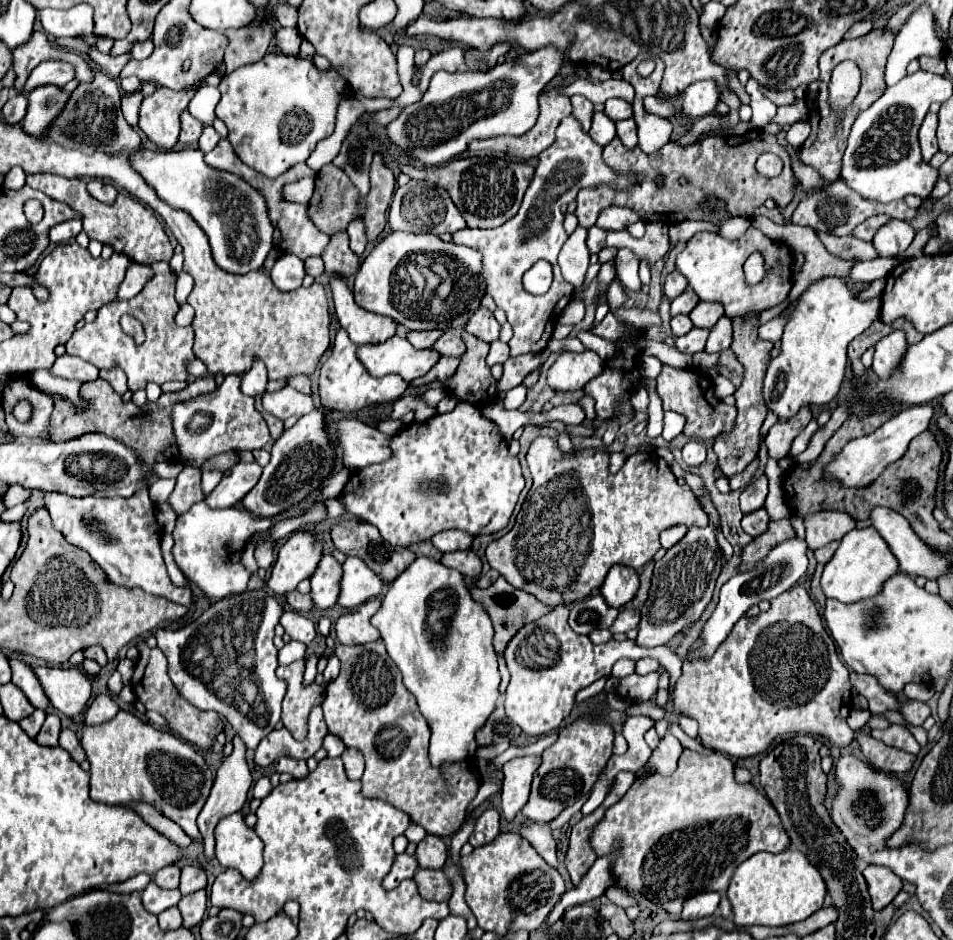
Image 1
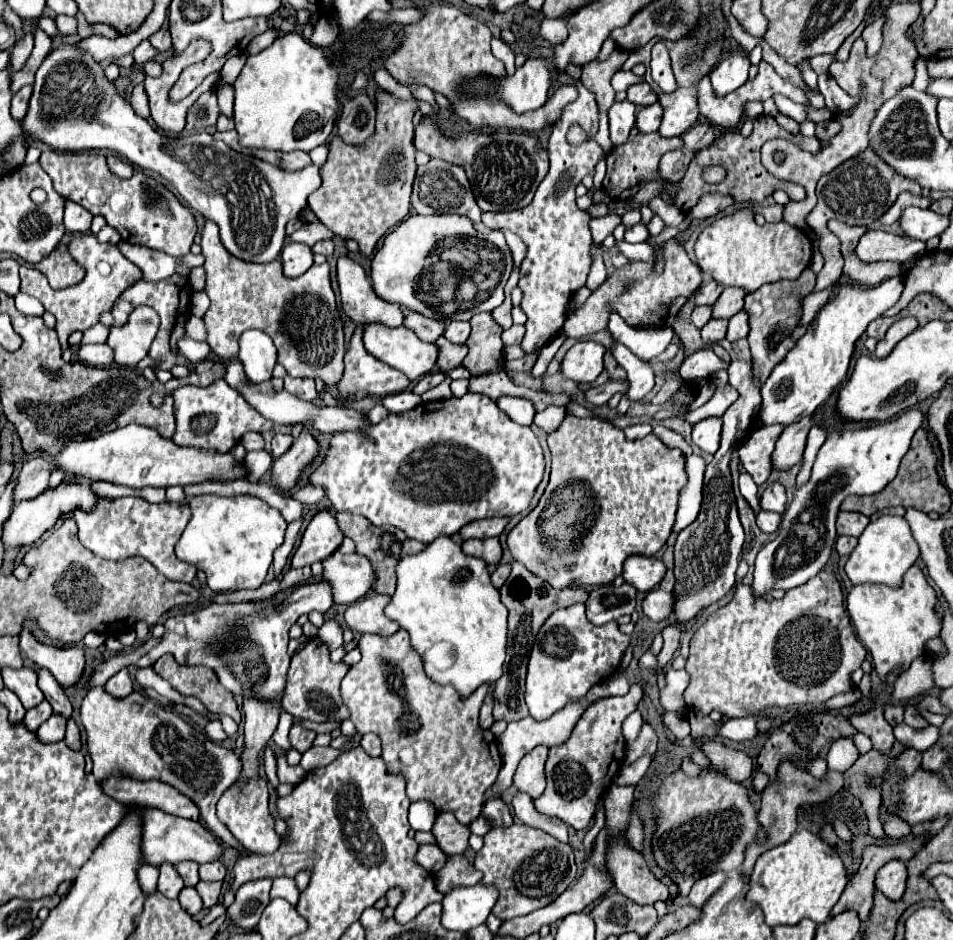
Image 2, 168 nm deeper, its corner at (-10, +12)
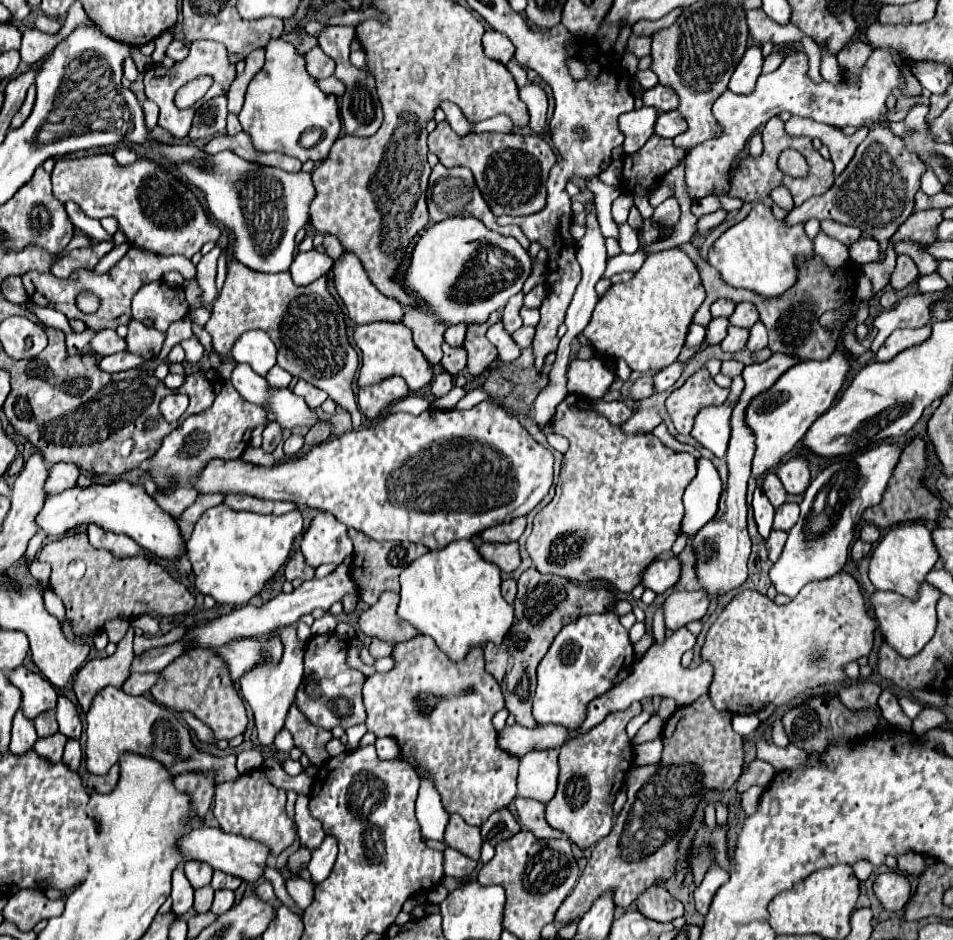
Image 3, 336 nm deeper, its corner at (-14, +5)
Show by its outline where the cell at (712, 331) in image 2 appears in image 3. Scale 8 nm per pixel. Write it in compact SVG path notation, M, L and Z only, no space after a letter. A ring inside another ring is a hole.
M729 326L729 332L725 336L725 340L721 342L723 352L739 352L745 348L749 338L749 330L747 328L737 328L737 326Z

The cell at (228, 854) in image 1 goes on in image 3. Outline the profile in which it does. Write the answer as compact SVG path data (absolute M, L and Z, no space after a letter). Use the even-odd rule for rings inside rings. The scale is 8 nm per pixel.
M257 768L247 774L241 774L237 780L215 786L213 814L225 832L239 834L245 838L255 838L267 844L271 854L279 856L297 838L297 828L295 828L295 822L287 816L285 802L287 802L285 790L275 788L265 776L265 770Z

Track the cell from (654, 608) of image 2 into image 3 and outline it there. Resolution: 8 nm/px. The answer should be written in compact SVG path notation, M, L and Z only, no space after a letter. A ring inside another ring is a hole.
M703 590L695 592L673 592L665 604L667 630L677 630L689 622L701 620L709 608L709 596Z

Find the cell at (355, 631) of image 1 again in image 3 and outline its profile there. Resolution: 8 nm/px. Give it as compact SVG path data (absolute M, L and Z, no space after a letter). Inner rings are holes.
M389 590L383 592L379 596L379 602L359 616L361 632L371 638L381 638L387 642L405 642L415 638L415 634L419 632L415 632L409 622L397 618L397 604L399 594Z

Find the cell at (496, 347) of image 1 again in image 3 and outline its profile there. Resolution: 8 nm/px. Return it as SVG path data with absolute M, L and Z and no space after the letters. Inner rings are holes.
M521 326L519 330L515 330L515 334L511 334L513 340L519 344L519 348L527 348L533 342L535 336L535 328L533 326Z

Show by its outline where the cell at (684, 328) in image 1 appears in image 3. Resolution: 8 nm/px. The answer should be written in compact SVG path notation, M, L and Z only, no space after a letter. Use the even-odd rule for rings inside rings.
M713 318L707 326L707 344L721 344L725 334L727 334L727 326L729 326L729 320L727 318Z

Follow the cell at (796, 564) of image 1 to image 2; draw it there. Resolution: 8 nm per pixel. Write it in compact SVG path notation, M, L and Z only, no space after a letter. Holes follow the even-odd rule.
M911 407L891 421L877 423L865 429L845 431L833 429L817 453L811 479L795 491L779 535L767 543L755 559L751 591L755 597L765 597L773 589L793 589L815 577L827 563L835 543L835 517L841 501L847 495L873 495L879 493L895 475L903 455L909 451L915 431L923 425L923 411ZM811 511L809 523L801 523L801 513Z

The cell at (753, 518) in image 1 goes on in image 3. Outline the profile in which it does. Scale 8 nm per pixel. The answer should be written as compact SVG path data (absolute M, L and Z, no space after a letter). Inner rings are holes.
M771 532L769 540L767 540L767 552L769 552L769 560L771 562L777 562L779 560L779 554L783 552L783 546L785 546L785 540L787 540L787 534L785 532Z

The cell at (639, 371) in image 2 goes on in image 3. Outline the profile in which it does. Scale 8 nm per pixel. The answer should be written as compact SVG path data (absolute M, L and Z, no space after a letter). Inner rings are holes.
M673 362L671 366L667 366L665 370L661 370L661 372L657 372L653 376L655 378L655 390L663 392L663 390L671 388L679 380L681 374L683 374L683 364L681 362Z

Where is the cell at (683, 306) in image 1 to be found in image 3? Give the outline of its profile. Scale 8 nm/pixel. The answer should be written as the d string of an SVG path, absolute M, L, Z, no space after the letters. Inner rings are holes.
M721 298L721 300L717 300L713 306L711 306L711 314L713 314L713 318L719 318L719 316L723 316L723 318L729 318L733 312L735 312L735 302L733 300L727 300L727 298Z

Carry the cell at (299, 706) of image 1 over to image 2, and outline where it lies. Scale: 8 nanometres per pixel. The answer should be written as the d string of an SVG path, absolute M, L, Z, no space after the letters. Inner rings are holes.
M313 637L309 641L309 645L305 645L305 649L297 655L293 655L291 659L291 667L289 667L289 677L287 677L287 689L285 689L285 697L281 701L281 707L291 713L293 717L303 717L309 721L343 721L349 717L347 707L341 703L341 695L339 695L339 683L345 677L349 667L345 667L343 663L331 663L329 661L329 651L327 647Z

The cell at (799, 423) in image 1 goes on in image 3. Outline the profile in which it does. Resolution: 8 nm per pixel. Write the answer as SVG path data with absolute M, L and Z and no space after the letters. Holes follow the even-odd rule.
M795 456L783 466L779 466L777 476L783 480L783 486L789 494L803 494L803 490L807 490L807 484L811 484L807 460L801 456Z

